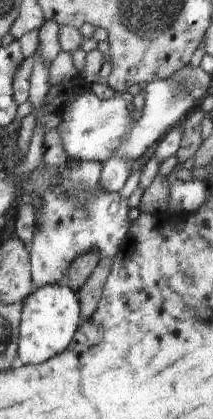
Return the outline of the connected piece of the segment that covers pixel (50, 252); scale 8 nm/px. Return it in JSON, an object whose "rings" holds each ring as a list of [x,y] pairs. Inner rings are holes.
{"rings":[[[54,127],[53,129],[50,129],[49,131],[46,131],[43,134],[43,141],[41,142],[41,145],[43,146],[43,155],[41,156],[41,163],[35,168],[34,172],[40,173],[43,170],[51,170],[51,171],[57,171],[59,173],[59,181],[57,182],[56,187],[56,176],[55,178],[55,186],[51,189],[48,189],[47,191],[38,191],[37,195],[40,197],[40,202],[42,203],[41,211],[40,211],[40,218],[35,221],[35,231],[34,235],[32,236],[32,242],[30,243],[30,252],[33,255],[33,285],[34,288],[40,288],[44,285],[64,285],[66,284],[66,276],[69,273],[69,266],[71,265],[71,262],[80,255],[83,255],[87,252],[95,252],[99,256],[99,258],[110,258],[113,257],[120,249],[121,244],[123,243],[123,240],[125,239],[126,233],[129,229],[129,223],[128,220],[128,199],[126,197],[123,197],[118,192],[113,191],[107,191],[104,190],[99,185],[99,178],[101,175],[101,170],[103,167],[103,163],[96,162],[96,161],[89,161],[89,160],[81,160],[81,161],[75,161],[74,159],[71,159],[67,156],[67,154],[64,152],[63,144],[61,141],[61,136],[59,135],[59,130],[57,127]],[[65,190],[68,190],[72,192],[74,190],[74,198],[64,198],[63,192]]]}

